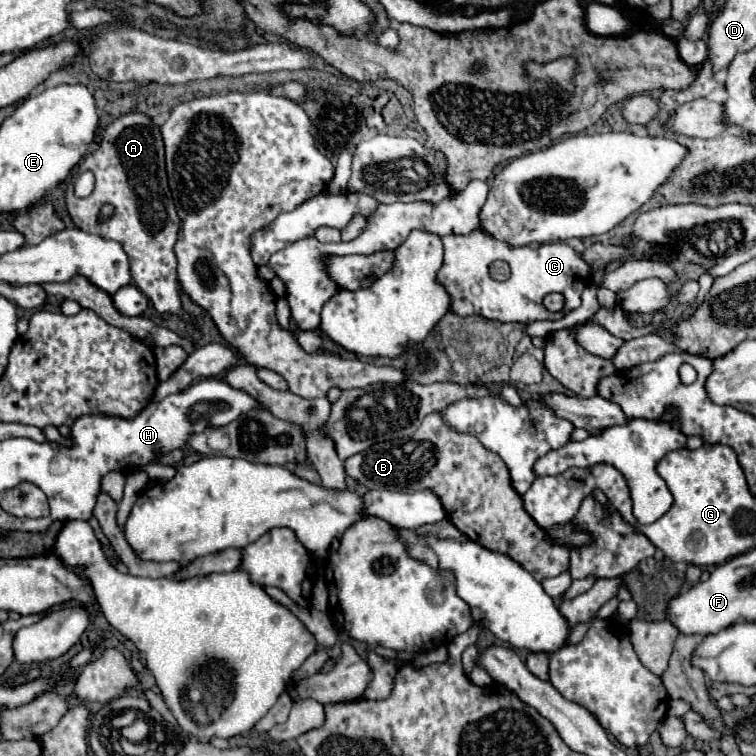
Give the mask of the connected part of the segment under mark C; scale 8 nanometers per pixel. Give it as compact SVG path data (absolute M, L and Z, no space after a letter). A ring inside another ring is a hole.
M473 231L471 235L445 235L443 239L443 265L439 269L439 283L445 287L445 291L451 295L451 313L455 315L481 315L485 319L495 319L503 323L533 323L543 319L561 319L565 313L577 309L581 305L581 291L585 289L587 281L591 281L591 267L565 243L533 243L525 247L509 247L503 241L497 241L489 237L483 231ZM493 261L505 261L511 267L511 277L507 281L495 281L489 275L489 263ZM547 293L561 293L565 299L565 307L559 313L551 313L543 307L543 297Z

